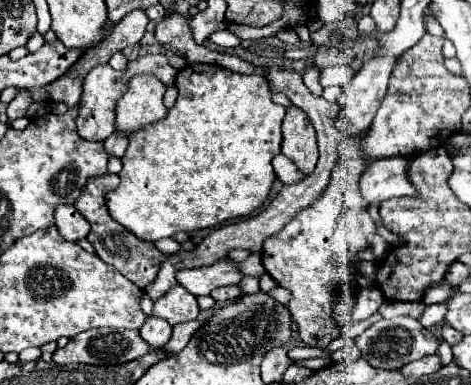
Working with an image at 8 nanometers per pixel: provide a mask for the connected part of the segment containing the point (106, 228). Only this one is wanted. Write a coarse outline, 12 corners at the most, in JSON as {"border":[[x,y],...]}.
{"border":[[118,175],[90,177],[76,209],[96,255],[140,289],[166,259],[112,221],[104,195]]}

